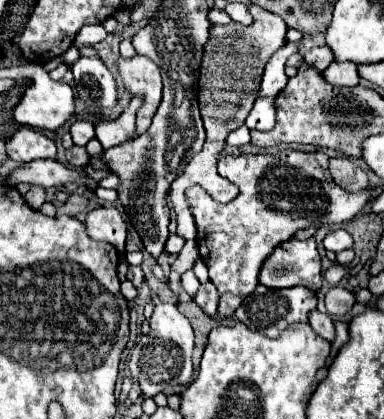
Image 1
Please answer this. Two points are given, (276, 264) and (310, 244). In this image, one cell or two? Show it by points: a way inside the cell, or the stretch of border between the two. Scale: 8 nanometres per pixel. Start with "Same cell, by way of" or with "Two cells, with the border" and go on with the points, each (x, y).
Same cell, by way of (309, 250)

